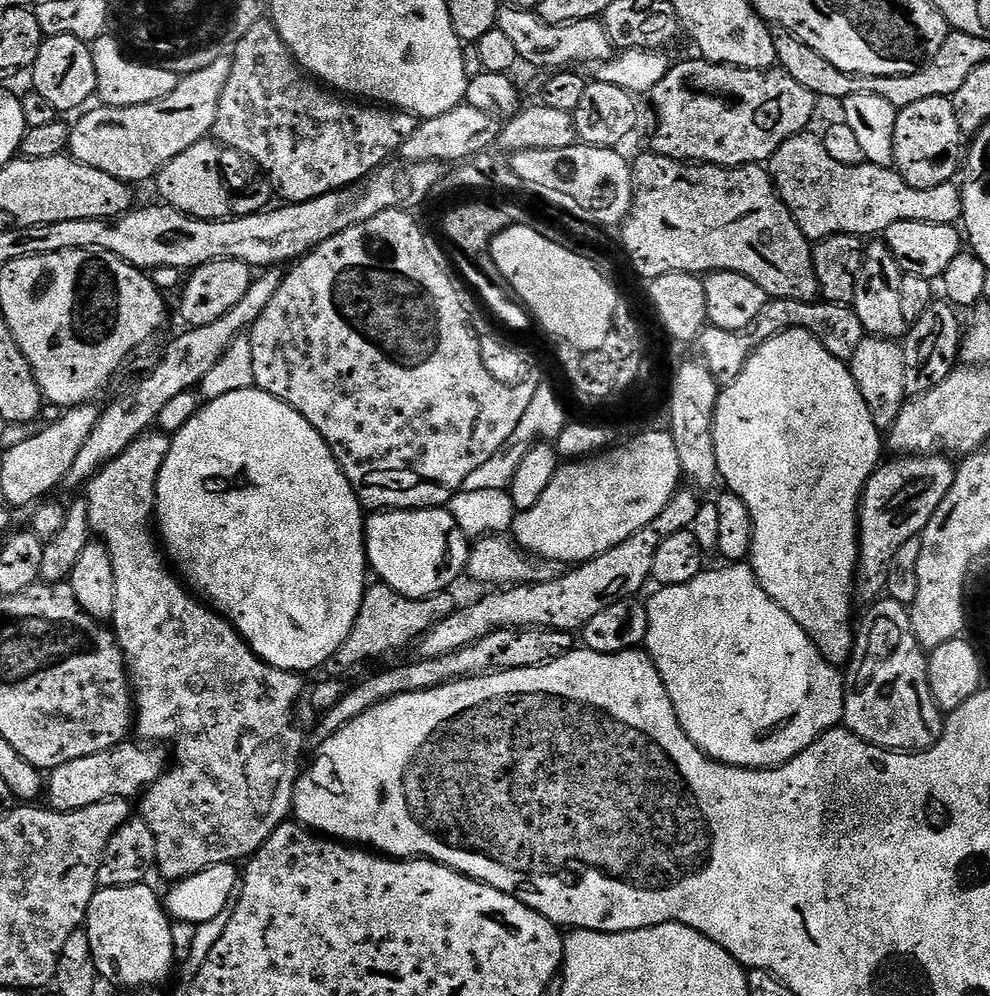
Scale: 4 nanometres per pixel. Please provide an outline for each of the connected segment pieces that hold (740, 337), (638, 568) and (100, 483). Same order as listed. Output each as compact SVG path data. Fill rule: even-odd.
M772 298L762 314L758 314L758 318L746 326L746 330L722 330L708 326L696 337L694 347L700 351L699 359L708 367L717 384L727 386L734 382L734 378L738 378L738 374L742 374L748 359L766 341L791 328L801 328L814 334L814 338L818 338L818 342L822 342L822 346L826 346L834 358L845 362L851 362L866 335L851 304L835 304L823 298L810 302L798 302L794 298Z
M681 487L670 498L666 510L662 510L662 514L658 514L658 518L654 518L654 522L649 522L647 526L642 526L642 530L630 534L630 538L626 538L626 542L606 550L606 554L598 554L593 560L585 560L583 564L565 571L568 572L565 576L563 573L557 575L555 580L544 580L540 584L518 584L505 587L503 590L492 590L489 591L492 592L489 596L474 601L469 608L457 607L456 612L450 614L450 618L442 618L442 622L435 624L425 636L420 637L418 641L419 658L438 658L442 654L450 654L454 650L471 644L473 640L490 634L496 628L553 628L573 634L579 633L586 626L586 622L590 622L590 618L594 618L594 614L606 610L606 606L614 606L614 602L635 597L643 590L644 583L652 580L654 554L658 554L658 546L662 546L662 542L666 542L666 538L670 538L670 534L689 531L694 518L698 518L702 500L701 497L698 498L695 495L699 496L691 487Z
M159 430L145 432L133 444L126 446L126 450L122 450L122 454L118 454L118 458L110 461L88 481L86 499L90 510L90 526L93 533L98 537L99 543L104 544L106 550L110 550L110 560L114 562L114 614L110 624L115 631L117 643L124 653L124 662L128 665L130 684L134 689L135 731L137 733L140 731L144 735L141 737L145 741L164 742L160 740L169 740L176 747L174 763L165 771L164 775L159 776L150 785L142 796L142 801L144 800L142 819L148 823L150 830L154 830L154 842L158 846L156 868L158 872L161 872L168 879L168 882L175 882L185 880L188 876L193 876L202 870L213 868L219 864L236 864L237 862L247 861L266 842L266 838L270 838L270 834L274 834L276 827L289 819L292 812L292 799L296 793L296 784L300 781L302 769L306 764L306 759L304 760L306 732L303 732L296 725L296 703L299 702L300 695L304 692L305 677L299 672L278 670L253 654L252 649L248 647L248 643L242 639L238 634L238 630L229 620L224 619L219 612L213 610L207 603L197 599L181 583L177 573L170 567L169 561L166 559L165 553L154 535L152 523L156 511L156 483L158 482L158 474L166 462L166 454L170 454L171 445L171 435Z

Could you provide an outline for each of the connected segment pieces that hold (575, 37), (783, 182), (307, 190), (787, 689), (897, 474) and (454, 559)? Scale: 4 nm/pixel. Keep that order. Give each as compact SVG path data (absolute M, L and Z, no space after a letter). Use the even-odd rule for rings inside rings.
M504 6L500 10L498 27L502 34L510 38L517 57L523 63L525 60L536 68L564 70L569 66L580 66L576 64L591 66L600 63L601 60L611 60L614 55L610 38L599 19L579 20L569 24L545 24L535 11Z
M805 130L782 142L766 164L777 194L809 240L825 240L838 234L876 238L894 222L956 224L963 217L964 194L955 183L915 188L901 178L895 167L883 168L867 162L842 166L842 162L830 158L823 139L810 133Z
M265 18L250 26L244 37L235 41L234 48L236 56L231 57L230 76L226 78L226 86L218 102L214 136L221 144L238 150L247 160L251 160L272 181L275 195L281 201L289 204L310 202L310 198L361 183L381 164L391 161L410 134L414 134L418 120L409 112L349 102L309 76L297 64L286 42L282 42L271 19Z
M732 562L724 567L728 568L716 568L713 572L701 570L694 579L685 584L669 588L657 587L655 589L657 592L646 600L648 633L644 644L666 686L666 694L670 694L670 702L674 702L678 722L706 756L723 764L733 764L736 768L776 768L780 764L790 762L798 754L802 754L802 750L806 750L806 746L814 743L824 732L841 727L844 719L845 677L840 676L841 669L837 665L831 664L821 654L818 646L806 634L806 630L802 630L802 626L798 626L798 622L794 622L794 618L790 618L790 614L786 614L786 610L778 606L778 602L774 602L770 594L766 594L766 590L762 590L751 563Z
M921 454L918 456L900 456L889 462L881 463L876 473L870 477L864 487L864 495L860 498L860 562L856 573L855 591L867 602L875 601L885 595L888 587L888 567L894 562L894 554L902 547L902 542L910 542L910 538L919 536L924 527L934 518L934 510L942 506L942 498L950 494L950 486L954 486L957 465L951 464L944 454Z
M447 507L410 508L407 510L376 510L367 517L364 525L364 545L368 551L368 563L371 571L378 573L383 583L389 584L398 594L426 600L440 592L449 591L452 583L465 575L470 551L469 537L454 522Z

